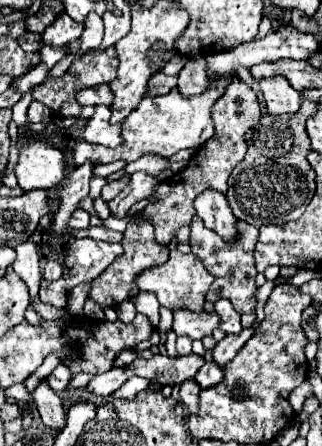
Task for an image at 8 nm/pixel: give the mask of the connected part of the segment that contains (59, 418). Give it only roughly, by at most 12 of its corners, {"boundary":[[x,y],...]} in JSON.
{"boundary":[[39,380],[33,400],[45,426],[61,430],[65,410],[61,398]]}

